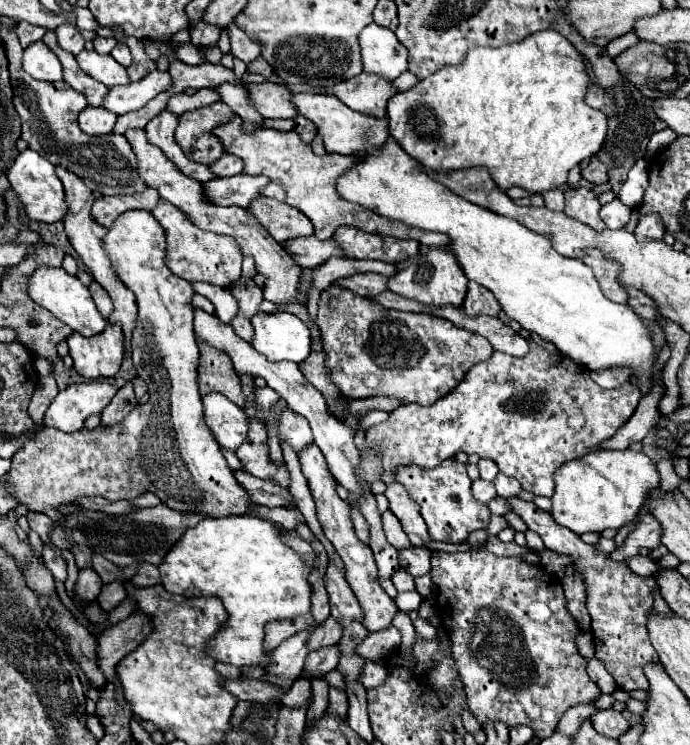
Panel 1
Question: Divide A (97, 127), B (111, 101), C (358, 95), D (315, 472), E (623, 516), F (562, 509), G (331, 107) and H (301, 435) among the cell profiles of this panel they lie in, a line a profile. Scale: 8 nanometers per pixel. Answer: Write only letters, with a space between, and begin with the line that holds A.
A
B
C
D
E F
G
H

